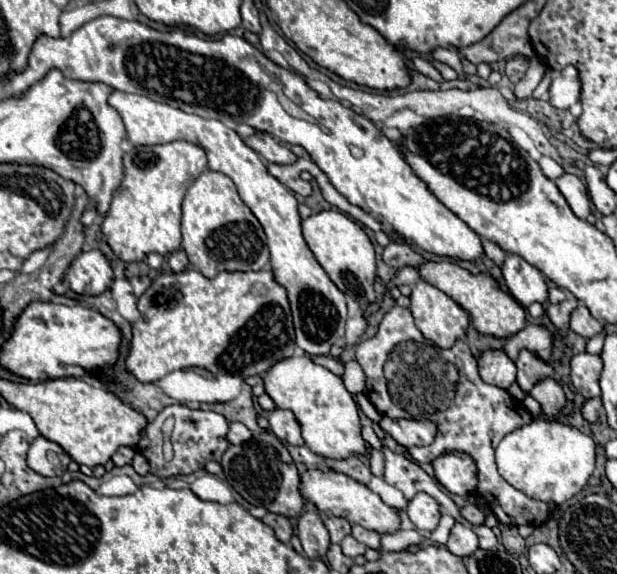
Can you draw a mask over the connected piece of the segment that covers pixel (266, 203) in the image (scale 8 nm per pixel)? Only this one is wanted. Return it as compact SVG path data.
M112 91L108 103L120 113L128 139L134 145L158 145L176 139L196 143L206 151L210 163L208 167L212 171L220 171L228 175L234 181L242 201L258 217L268 237L268 249L272 249L274 277L280 285L286 287L292 305L296 345L312 357L328 355L330 347L340 343L344 337L344 325L348 317L346 297L324 273L324 269L320 267L308 245L304 243L300 229L298 201L294 199L294 195L266 171L266 165L258 159L258 155L250 147L242 143L240 135L234 129L228 129L224 123L216 119L202 119L198 115L184 113L182 109L170 107L166 103L152 101L144 95L130 95L122 91Z

